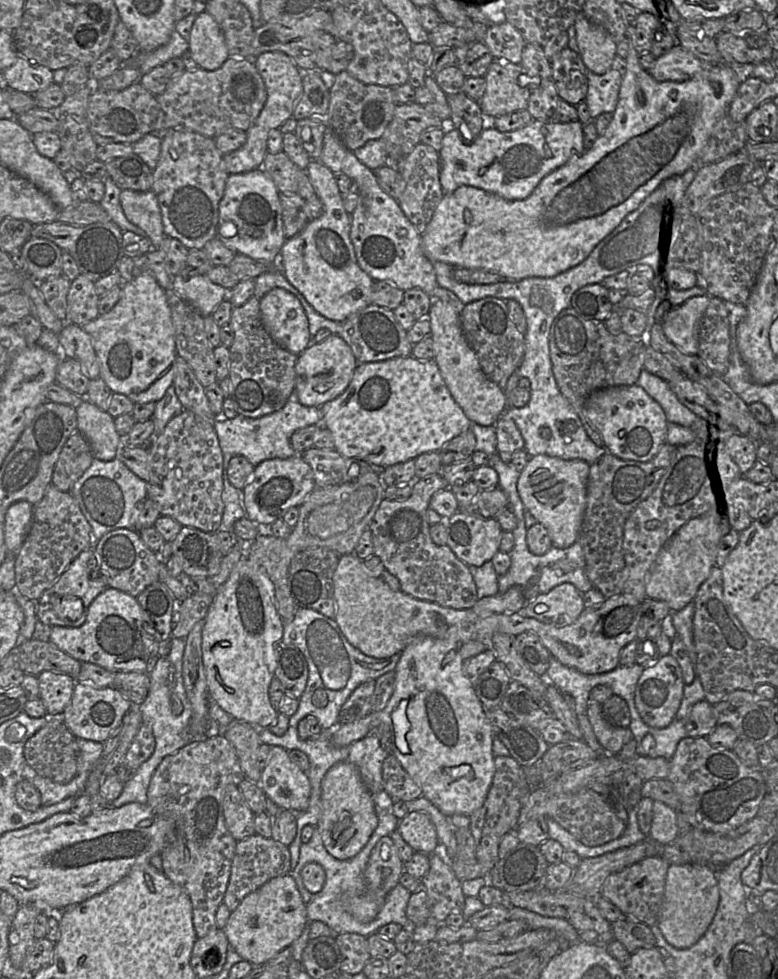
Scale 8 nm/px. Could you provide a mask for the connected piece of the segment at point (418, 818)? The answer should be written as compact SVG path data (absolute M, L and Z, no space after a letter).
M409 812L399 820L398 832L414 852L434 854L439 842L430 818L421 812Z

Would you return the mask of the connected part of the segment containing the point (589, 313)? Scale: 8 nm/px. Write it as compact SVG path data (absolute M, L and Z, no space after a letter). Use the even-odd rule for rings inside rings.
M601 283L588 284L575 291L569 307L585 319L602 322L613 311L608 289Z

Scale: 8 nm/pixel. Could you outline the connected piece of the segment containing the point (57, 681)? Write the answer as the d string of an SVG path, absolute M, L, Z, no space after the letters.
M43 671L37 676L39 698L42 700L49 717L62 717L70 703L76 679L65 673Z

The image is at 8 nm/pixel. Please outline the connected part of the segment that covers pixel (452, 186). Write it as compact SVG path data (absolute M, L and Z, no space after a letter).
M534 119L528 125L509 132L500 132L499 130L495 129L492 126L492 121L490 122L490 125L491 125L490 128L482 129L480 134L475 138L475 140L470 145L464 144L459 132L455 128L448 129L448 126L446 125L444 137L442 140L442 147L439 151L440 184L444 195L453 193L460 186L471 186L474 188L484 190L485 192L496 194L507 200L523 200L533 192L533 190L538 185L540 180L544 178L547 174L565 164L572 156L579 155L585 151L583 146L583 132L582 132L583 124L580 123L578 120L571 121L568 123L555 123L555 122L543 123L539 120Z

